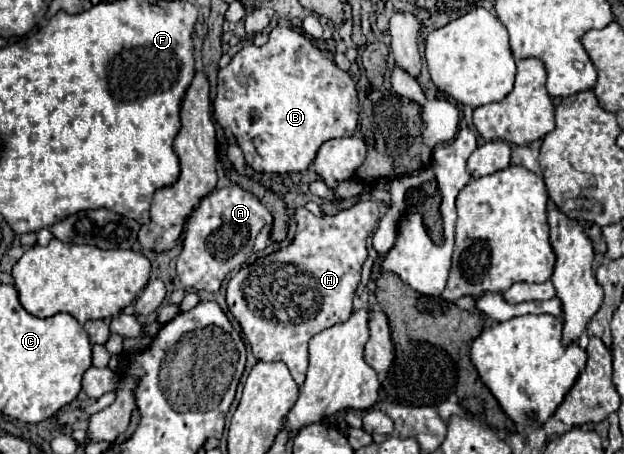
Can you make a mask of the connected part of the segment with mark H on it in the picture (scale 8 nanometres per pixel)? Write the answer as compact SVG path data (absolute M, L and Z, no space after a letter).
M366 199L358 201L350 209L340 211L338 215L326 215L316 217L306 207L296 209L296 237L288 247L282 247L280 251L256 259L252 265L244 265L228 283L226 301L230 313L236 317L236 321L242 327L244 337L248 339L252 353L258 361L284 361L292 379L298 387L306 381L308 371L308 341L312 335L346 321L352 315L352 297L360 283L360 269L362 263L368 257L366 241L374 233L380 211L376 201Z

